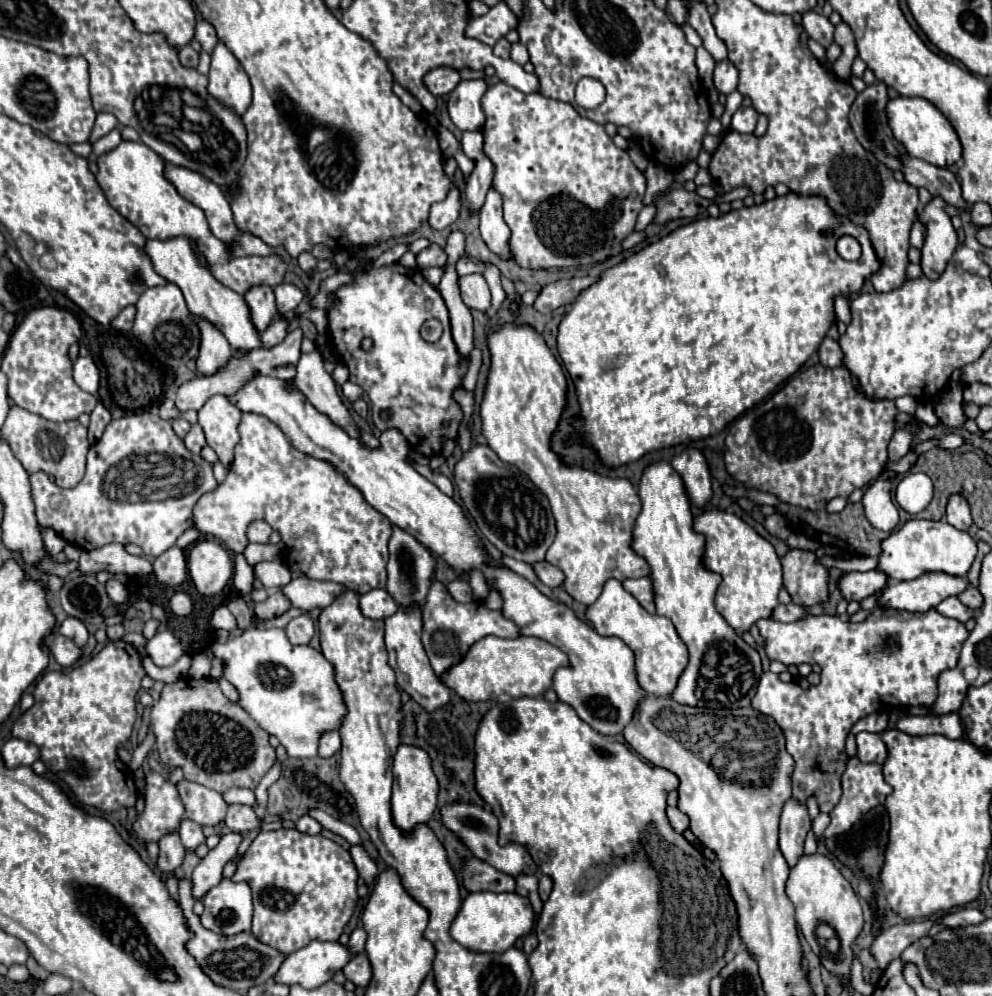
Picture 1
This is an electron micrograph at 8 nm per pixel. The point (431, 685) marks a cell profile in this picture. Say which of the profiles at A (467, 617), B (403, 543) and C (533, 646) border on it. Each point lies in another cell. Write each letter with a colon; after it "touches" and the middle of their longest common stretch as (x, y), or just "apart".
A: touches (423, 645)
B: touches (410, 603)
C: touches (445, 684)

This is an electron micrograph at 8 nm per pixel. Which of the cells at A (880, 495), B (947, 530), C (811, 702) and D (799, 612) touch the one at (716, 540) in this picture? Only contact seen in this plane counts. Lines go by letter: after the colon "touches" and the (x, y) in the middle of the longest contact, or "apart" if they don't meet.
A: apart
B: apart
C: touches (763, 618)
D: touches (774, 609)

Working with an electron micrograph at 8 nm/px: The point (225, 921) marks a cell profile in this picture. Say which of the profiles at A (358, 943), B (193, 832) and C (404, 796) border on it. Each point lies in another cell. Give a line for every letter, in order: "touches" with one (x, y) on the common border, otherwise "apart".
A: apart
B: apart
C: apart

